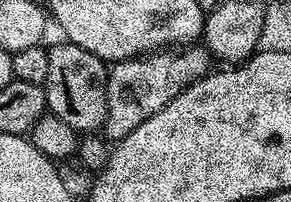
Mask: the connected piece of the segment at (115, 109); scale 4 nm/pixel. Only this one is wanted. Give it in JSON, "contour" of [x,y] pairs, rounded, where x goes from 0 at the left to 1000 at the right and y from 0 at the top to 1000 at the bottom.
{"contour":[[[660,218],[643,238],[567,243],[505,277],[436,287],[430,307],[381,312],[364,436],[364,594],[351,629],[361,688],[409,693],[447,673],[474,614],[515,594],[529,554],[557,554],[598,475],[612,475],[653,416],[718,361],[735,292],[711,243],[687,218]]]}

